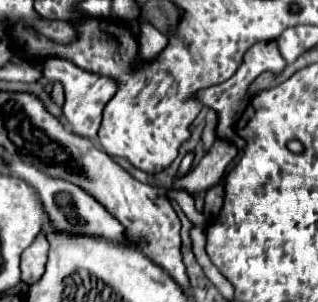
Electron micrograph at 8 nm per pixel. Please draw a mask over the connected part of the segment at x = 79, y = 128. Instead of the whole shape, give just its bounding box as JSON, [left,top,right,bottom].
[42,59,116,139]

